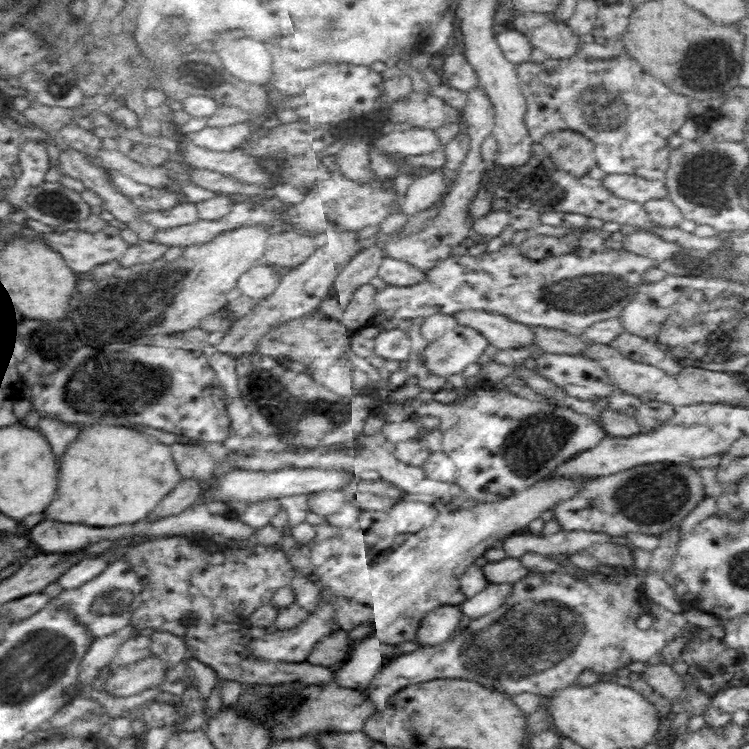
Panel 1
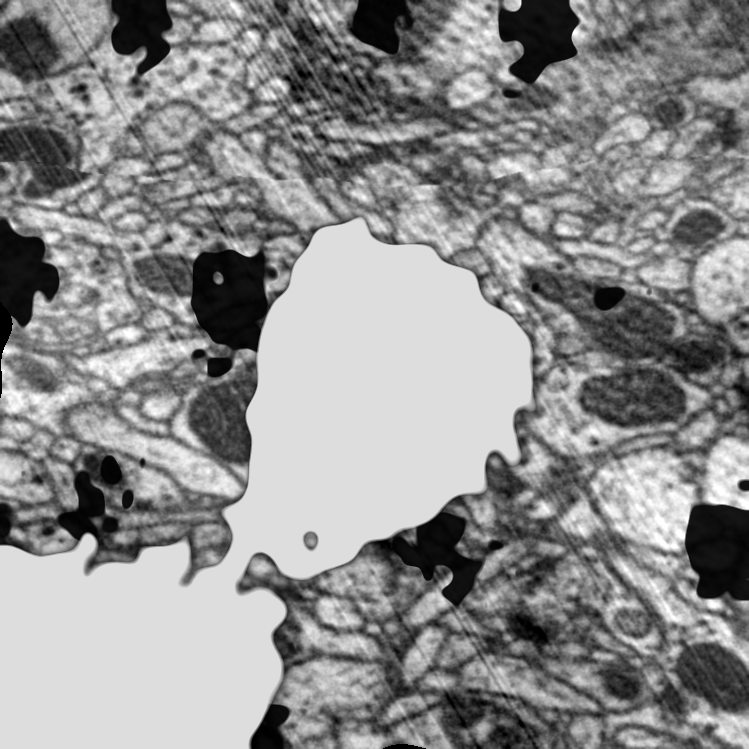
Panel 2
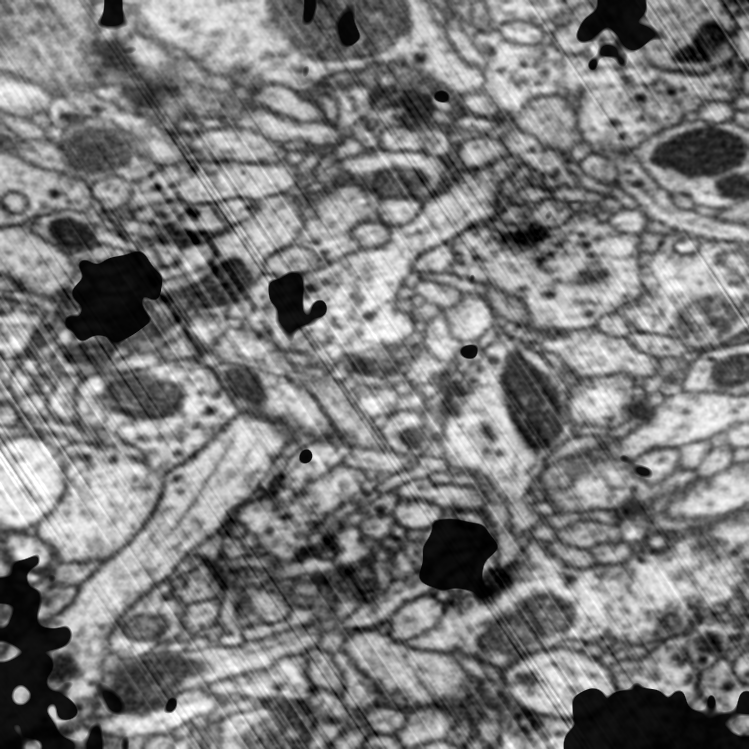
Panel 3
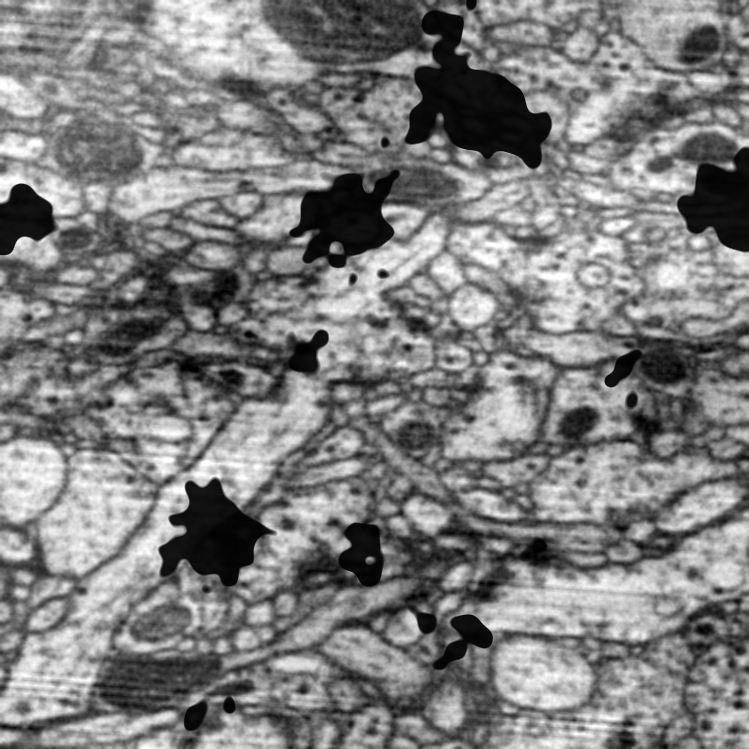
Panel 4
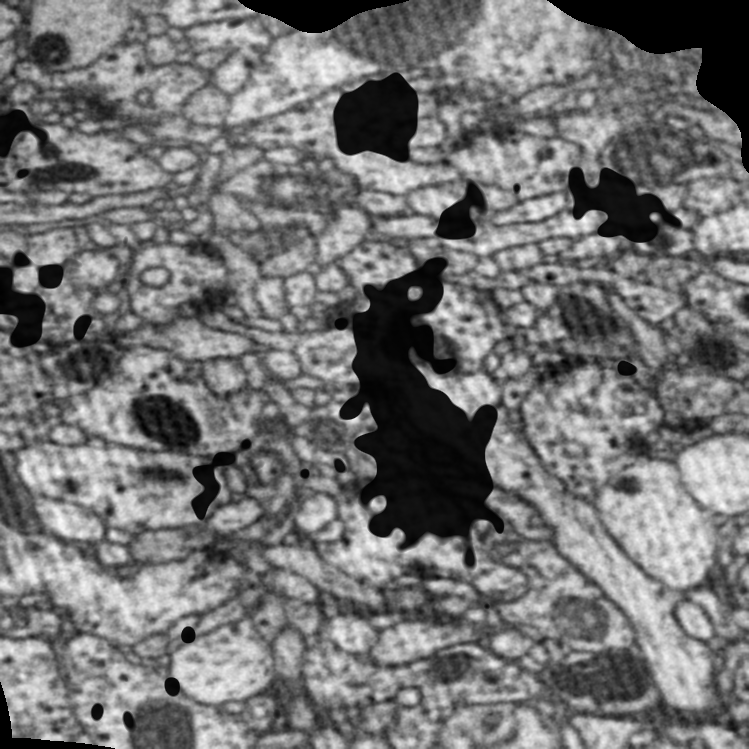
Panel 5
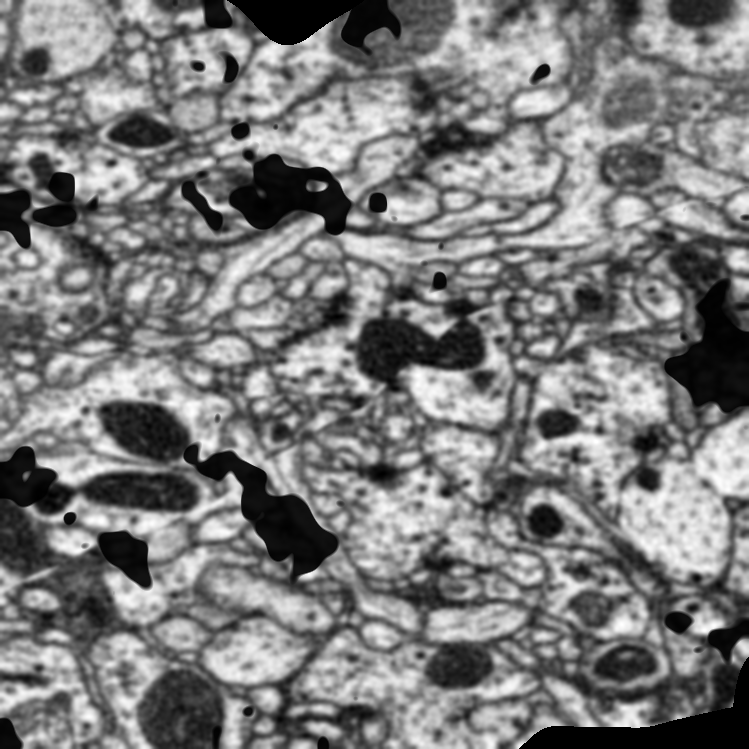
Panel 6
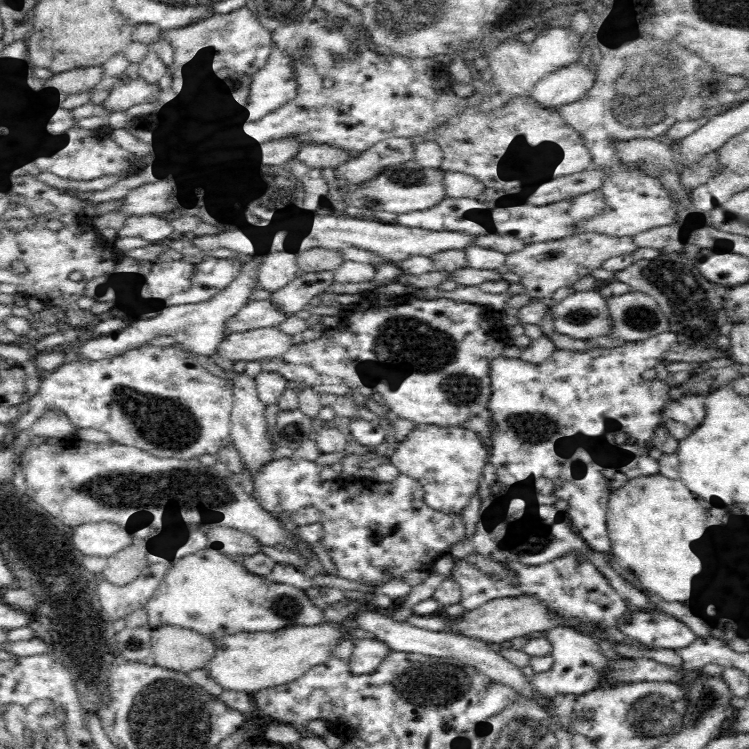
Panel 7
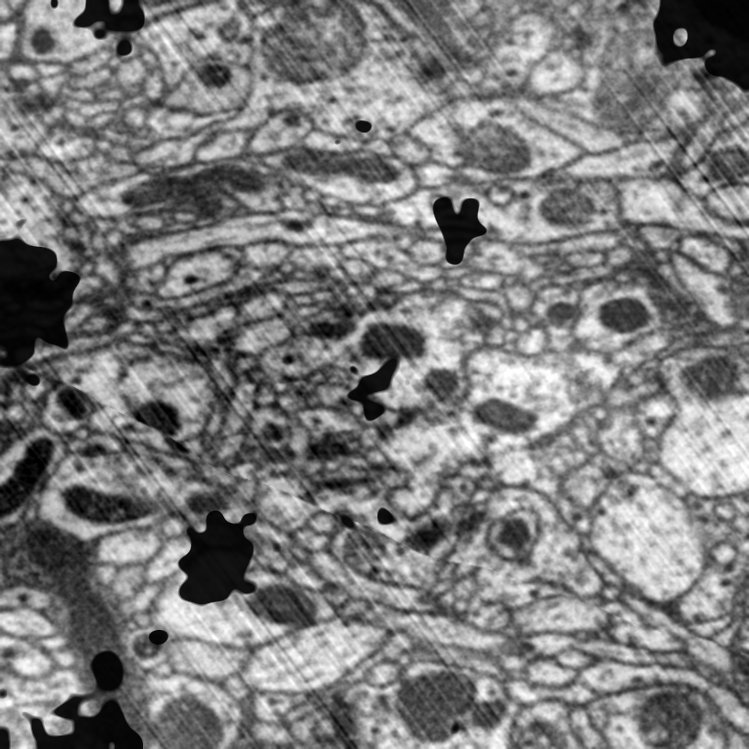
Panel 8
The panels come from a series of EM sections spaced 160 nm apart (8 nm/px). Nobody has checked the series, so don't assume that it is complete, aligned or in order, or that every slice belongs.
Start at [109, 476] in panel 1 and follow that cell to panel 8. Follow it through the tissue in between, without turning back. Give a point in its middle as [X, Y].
[647, 539]

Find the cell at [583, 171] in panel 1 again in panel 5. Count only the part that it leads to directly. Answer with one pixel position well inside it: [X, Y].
[209, 106]

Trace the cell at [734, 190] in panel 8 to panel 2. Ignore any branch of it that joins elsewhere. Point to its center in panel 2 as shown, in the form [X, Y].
[731, 276]

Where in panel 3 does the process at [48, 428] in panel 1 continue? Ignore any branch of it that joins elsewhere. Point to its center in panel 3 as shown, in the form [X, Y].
[61, 403]

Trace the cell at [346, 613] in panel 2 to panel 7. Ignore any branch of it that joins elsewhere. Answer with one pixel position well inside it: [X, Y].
[366, 656]

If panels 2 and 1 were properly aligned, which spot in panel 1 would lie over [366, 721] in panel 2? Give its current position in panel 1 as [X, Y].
[400, 739]

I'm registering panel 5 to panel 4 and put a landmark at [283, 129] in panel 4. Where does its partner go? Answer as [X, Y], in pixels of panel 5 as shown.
[465, 129]

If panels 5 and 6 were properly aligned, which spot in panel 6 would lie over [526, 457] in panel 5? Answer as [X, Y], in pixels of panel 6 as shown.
[543, 448]

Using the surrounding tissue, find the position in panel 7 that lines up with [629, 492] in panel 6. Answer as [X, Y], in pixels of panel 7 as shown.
[612, 501]

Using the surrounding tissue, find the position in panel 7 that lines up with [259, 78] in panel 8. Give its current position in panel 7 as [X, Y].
[274, 84]

